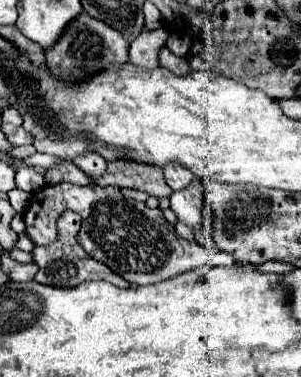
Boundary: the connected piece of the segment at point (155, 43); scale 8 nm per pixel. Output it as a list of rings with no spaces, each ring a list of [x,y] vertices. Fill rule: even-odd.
[[[150,30],[142,32],[134,42],[130,42],[130,62],[134,66],[144,66],[144,68],[158,68],[158,52],[164,46],[168,34],[166,30]]]

